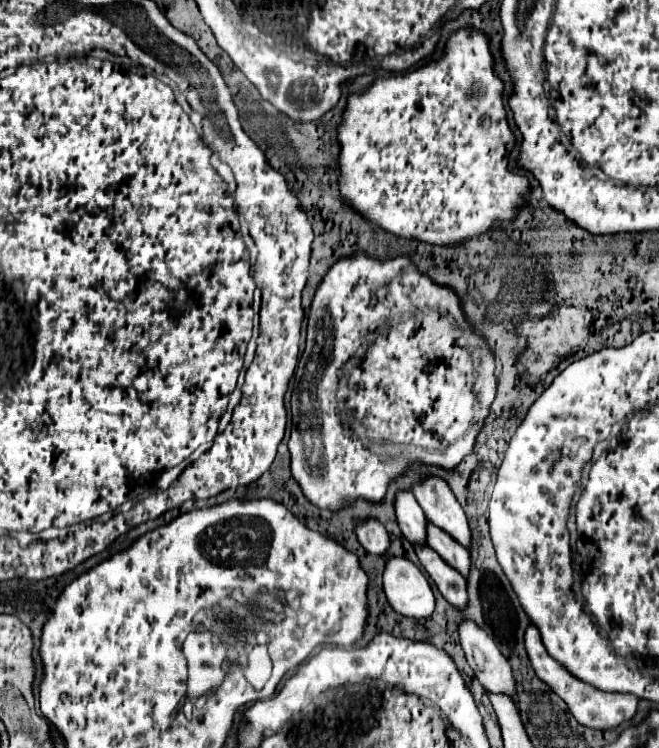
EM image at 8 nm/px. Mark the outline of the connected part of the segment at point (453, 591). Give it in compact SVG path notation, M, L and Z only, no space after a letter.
M414 547L414 549L416 549L420 563L424 565L428 575L436 583L438 591L442 593L442 597L458 611L464 611L468 607L466 579L462 579L462 575L458 575L458 571L448 567L448 563L442 563L440 555L434 549L430 549L430 547Z

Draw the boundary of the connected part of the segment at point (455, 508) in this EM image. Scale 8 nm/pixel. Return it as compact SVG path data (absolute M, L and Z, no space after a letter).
M438 477L422 481L414 487L414 497L432 525L446 531L462 547L470 549L472 531L468 527L468 519L446 481Z

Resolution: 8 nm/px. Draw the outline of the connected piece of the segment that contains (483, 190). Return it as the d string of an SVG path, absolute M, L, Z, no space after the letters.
M462 29L454 33L446 45L446 53L440 61L432 61L426 67L406 73L406 75L388 75L374 81L374 85L360 93L348 97L348 107L344 113L344 119L338 127L338 141L342 145L340 153L340 193L344 199L348 199L354 209L358 209L364 217L378 223L384 231L400 235L400 237L414 237L420 241L426 241L430 245L450 245L460 243L460 239L470 239L474 235L482 235L486 227L492 227L494 219L512 219L514 211L524 203L526 191L530 191L528 179L514 175L508 171L508 153L514 147L514 133L508 127L506 111L502 107L502 81L492 71L492 61L488 53L488 41L482 33L476 33L474 29Z

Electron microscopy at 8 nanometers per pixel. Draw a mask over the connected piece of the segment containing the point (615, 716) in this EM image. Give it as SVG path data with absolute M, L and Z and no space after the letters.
M532 625L526 629L526 651L530 655L530 663L536 671L536 675L568 705L570 713L574 715L574 719L580 725L600 729L600 731L610 731L610 729L616 729L618 725L634 719L634 715L638 711L638 699L634 695L614 695L614 693L598 691L598 689L590 687L588 683L584 683L584 681L576 679L574 675L570 675L566 669L560 667L560 663L556 663L556 659L552 659L548 655L548 651L542 645L542 639L540 639L538 631Z

